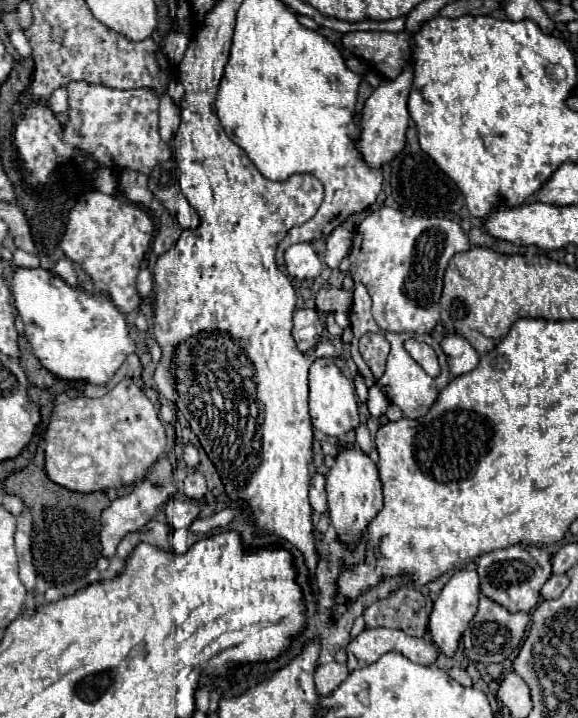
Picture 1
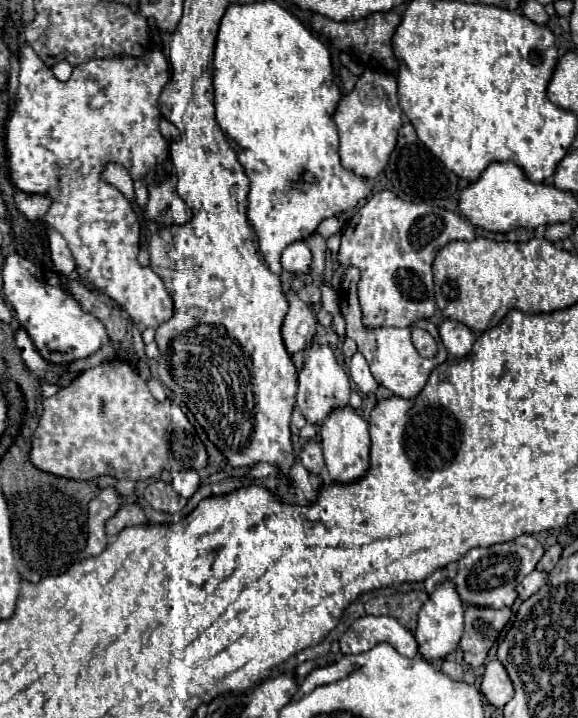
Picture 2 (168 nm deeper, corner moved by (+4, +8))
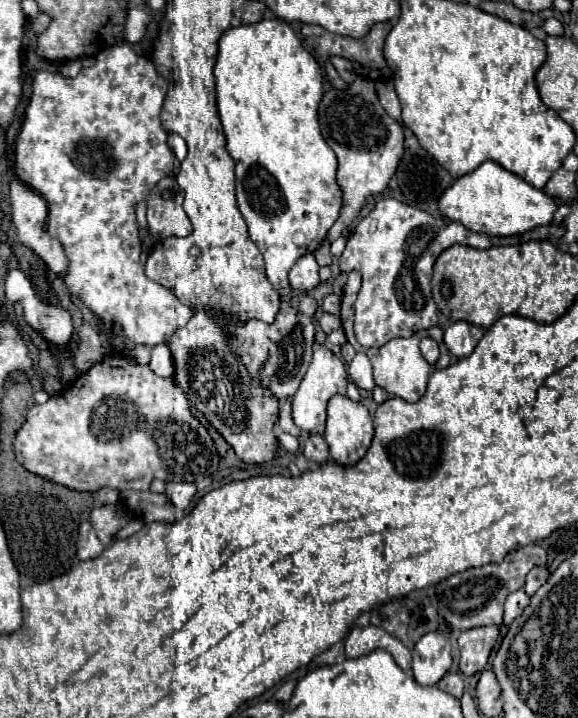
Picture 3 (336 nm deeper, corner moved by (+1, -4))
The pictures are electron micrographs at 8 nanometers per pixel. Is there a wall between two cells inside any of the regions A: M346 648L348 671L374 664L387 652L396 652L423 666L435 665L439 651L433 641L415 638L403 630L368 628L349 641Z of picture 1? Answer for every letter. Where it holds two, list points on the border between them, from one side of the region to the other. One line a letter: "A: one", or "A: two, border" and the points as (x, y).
A: one

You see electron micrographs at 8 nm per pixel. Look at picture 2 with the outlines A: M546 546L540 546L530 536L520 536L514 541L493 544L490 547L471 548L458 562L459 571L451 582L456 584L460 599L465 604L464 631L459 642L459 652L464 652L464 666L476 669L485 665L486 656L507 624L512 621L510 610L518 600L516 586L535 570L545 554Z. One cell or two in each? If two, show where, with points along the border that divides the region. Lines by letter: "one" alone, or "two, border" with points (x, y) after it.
A: two, border (465, 605), (474, 603), (488, 607), (509, 607)

